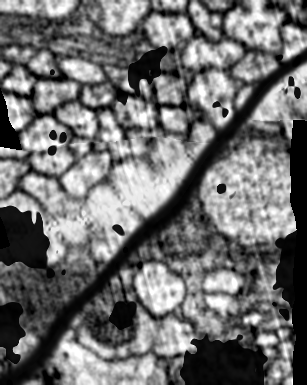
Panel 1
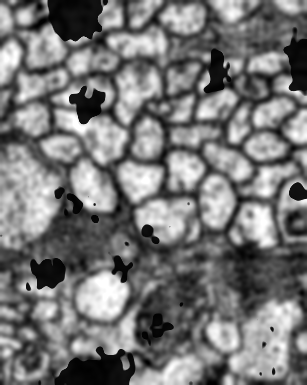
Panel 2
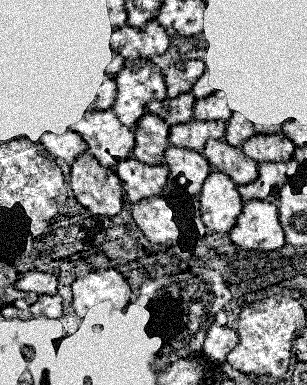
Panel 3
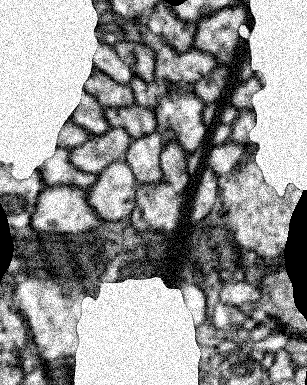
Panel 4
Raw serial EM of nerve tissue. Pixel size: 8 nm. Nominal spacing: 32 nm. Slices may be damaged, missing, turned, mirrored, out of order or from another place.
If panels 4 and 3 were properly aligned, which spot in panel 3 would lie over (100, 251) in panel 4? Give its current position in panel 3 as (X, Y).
(230, 264)

